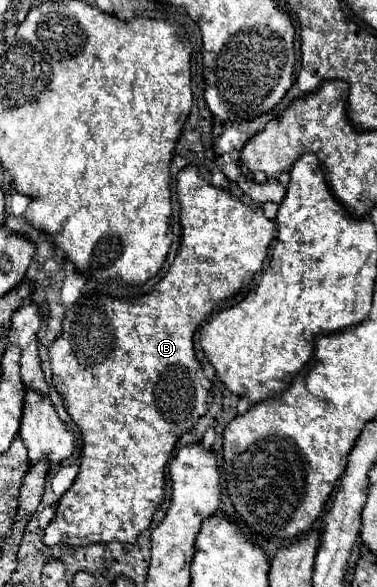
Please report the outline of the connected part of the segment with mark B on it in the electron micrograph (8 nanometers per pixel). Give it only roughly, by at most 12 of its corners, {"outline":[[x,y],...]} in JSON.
{"outline":[[177,175],[145,295],[49,347],[83,459],[43,543],[135,543],[213,383],[195,331],[261,271],[263,209]]}

